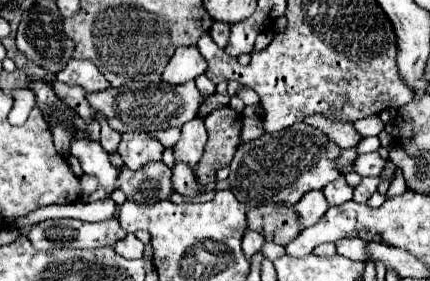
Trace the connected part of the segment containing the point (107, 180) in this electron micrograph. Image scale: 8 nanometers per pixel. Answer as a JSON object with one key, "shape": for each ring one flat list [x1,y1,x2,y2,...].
{"shape":[[75,140,75,144,71,144,71,156,79,158,83,172,97,178,97,186,107,190,105,198,111,198,117,190,119,170,111,164,109,154,101,148,101,144,95,144,93,140]]}

